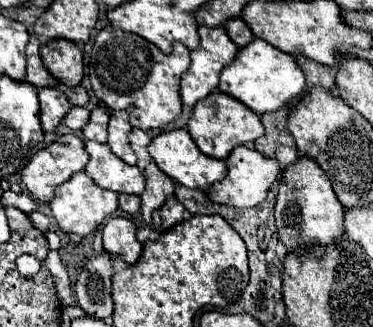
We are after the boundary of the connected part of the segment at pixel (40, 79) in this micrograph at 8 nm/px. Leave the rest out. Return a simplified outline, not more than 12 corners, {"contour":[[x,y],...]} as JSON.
{"contour":[[35,35],[27,43],[27,81],[35,87],[59,87],[45,69]]}

